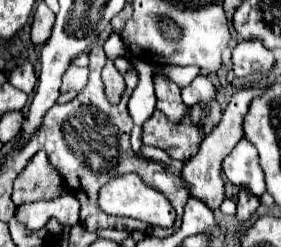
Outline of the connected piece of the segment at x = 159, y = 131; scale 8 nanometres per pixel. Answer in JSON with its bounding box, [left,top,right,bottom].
[143,111,201,161]

